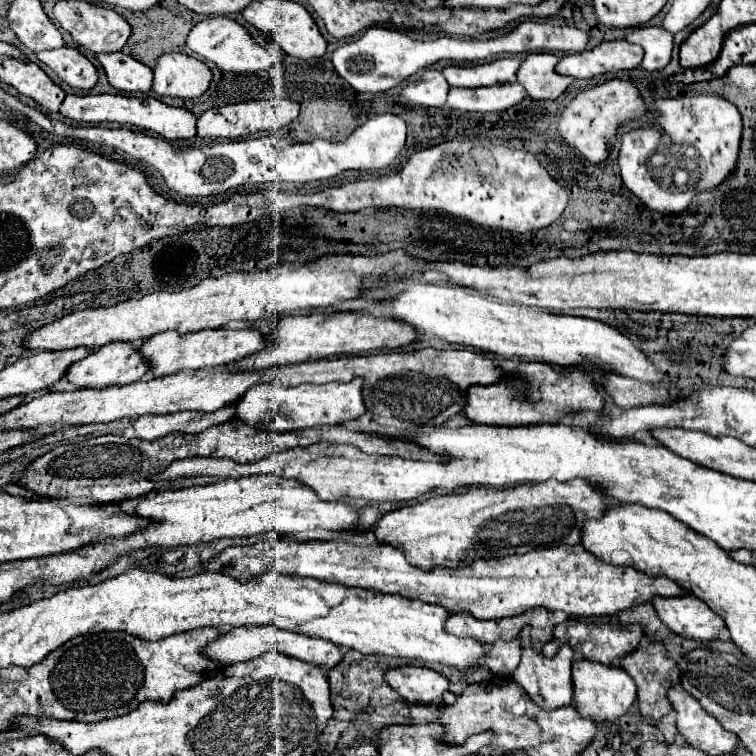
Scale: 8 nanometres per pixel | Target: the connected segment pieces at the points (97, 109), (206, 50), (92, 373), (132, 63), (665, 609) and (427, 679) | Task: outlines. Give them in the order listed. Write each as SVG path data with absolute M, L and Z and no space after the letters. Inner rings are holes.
M68 94L60 106L60 114L68 120L76 122L118 122L118 124L132 124L142 130L152 130L168 140L178 138L192 138L196 136L196 116L186 108L166 106L164 102L152 96L122 96L122 94L86 94L76 96Z
M214 16L198 22L190 30L186 44L192 52L196 52L208 62L214 62L220 70L226 70L226 72L256 72L272 66L272 58L268 58L268 52L252 40L246 28L242 28L238 22L226 16Z
M114 342L114 344L98 348L96 352L92 352L90 356L86 356L86 360L80 360L80 362L72 364L68 368L68 372L66 372L66 378L76 388L108 388L108 386L138 382L138 380L142 380L142 376L148 370L150 370L150 364L144 362L138 344Z
M124 52L98 54L108 82L122 92L148 92L152 88L152 70Z
M692 594L674 596L674 598L656 596L652 606L658 618L672 632L690 640L710 642L720 630L726 628L724 620L718 618L718 614L712 612L706 602L698 600Z
M400 666L384 672L384 682L412 704L438 704L448 690L448 680L426 666Z

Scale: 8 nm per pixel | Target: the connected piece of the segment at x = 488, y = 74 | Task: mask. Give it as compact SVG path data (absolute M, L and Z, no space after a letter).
M500 58L496 62L480 66L446 66L442 74L450 86L478 88L516 82L518 68L520 68L518 58Z

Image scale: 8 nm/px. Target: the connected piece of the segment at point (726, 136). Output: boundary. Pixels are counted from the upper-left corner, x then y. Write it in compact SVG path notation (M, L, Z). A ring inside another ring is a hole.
M708 94L656 100L654 110L658 112L658 122L622 136L622 148L618 156L620 176L624 186L634 192L648 208L662 214L684 212L690 208L696 194L718 188L718 184L726 182L734 174L742 140L742 116L738 108L722 96Z

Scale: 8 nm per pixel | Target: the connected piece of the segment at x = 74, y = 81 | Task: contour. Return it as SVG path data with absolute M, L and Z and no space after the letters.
M62 46L54 50L42 50L36 56L72 88L90 90L98 82L98 72L94 64L78 48Z

